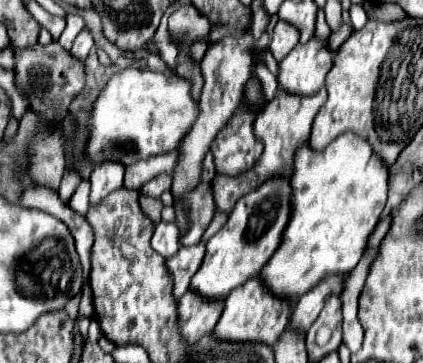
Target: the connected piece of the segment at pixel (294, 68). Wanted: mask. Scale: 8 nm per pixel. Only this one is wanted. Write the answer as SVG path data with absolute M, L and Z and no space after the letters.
M312 37L306 45L296 45L280 63L278 63L278 89L294 95L314 95L324 87L324 77L332 67L332 53L324 41Z

